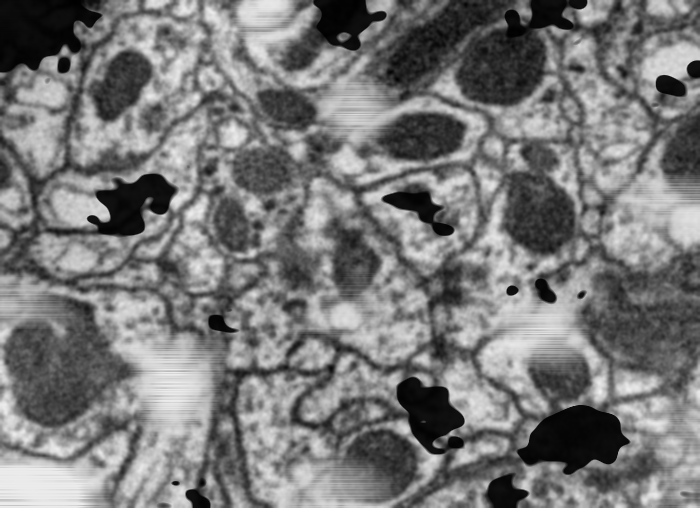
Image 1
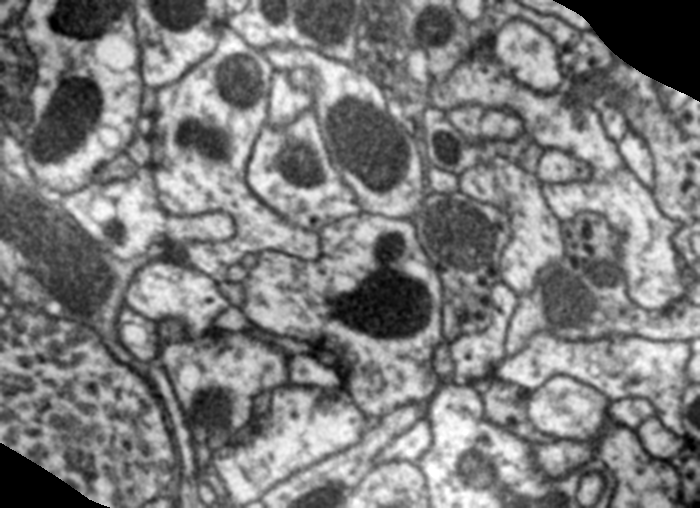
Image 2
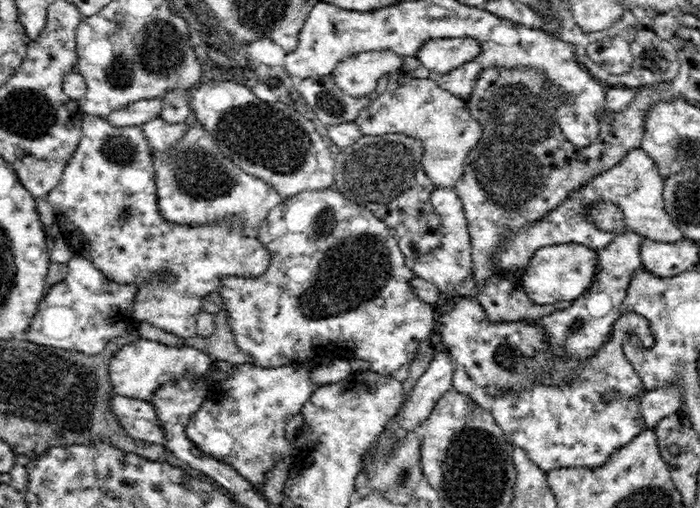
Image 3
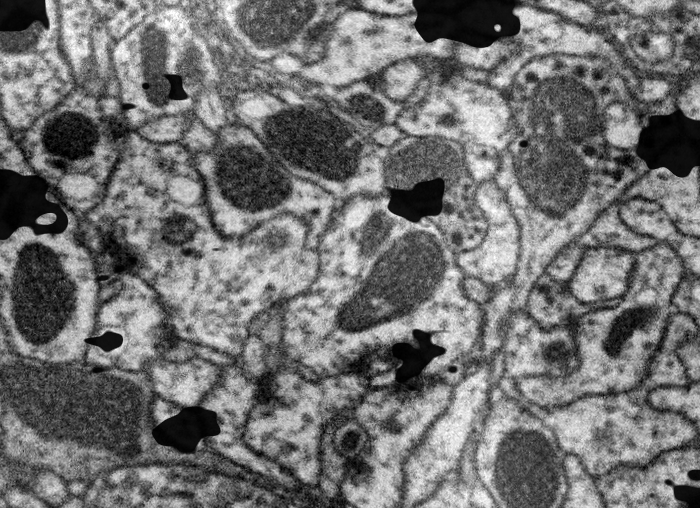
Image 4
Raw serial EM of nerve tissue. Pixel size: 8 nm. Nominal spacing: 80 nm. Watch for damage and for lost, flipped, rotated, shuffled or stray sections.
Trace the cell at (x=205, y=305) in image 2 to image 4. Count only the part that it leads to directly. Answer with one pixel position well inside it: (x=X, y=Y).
(x=185, y=383)

